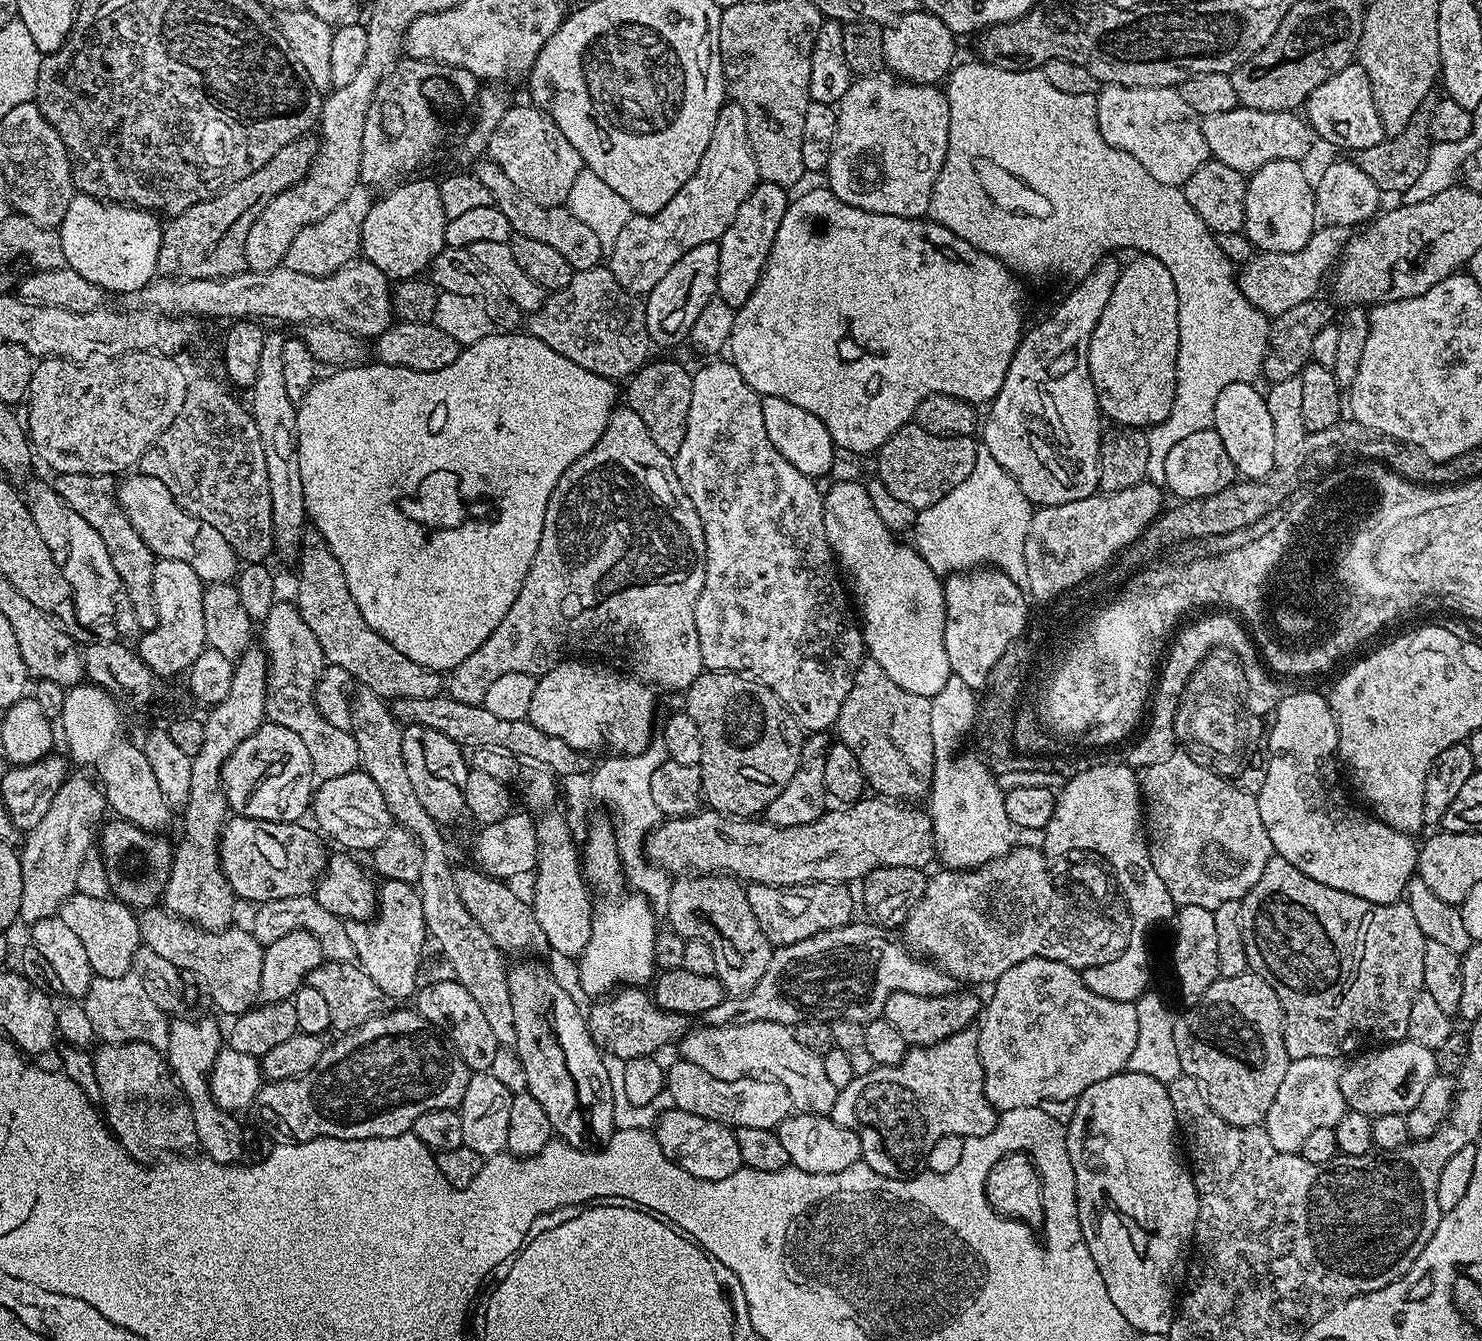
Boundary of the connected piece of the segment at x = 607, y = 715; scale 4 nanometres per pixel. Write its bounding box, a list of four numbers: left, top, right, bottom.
[527,659,657,755]

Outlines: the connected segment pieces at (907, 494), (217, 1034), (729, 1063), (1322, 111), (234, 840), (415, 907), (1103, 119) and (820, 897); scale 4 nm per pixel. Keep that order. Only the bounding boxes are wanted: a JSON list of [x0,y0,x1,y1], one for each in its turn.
[[875,422,978,510],[166,1020,246,1165],[678,1022,837,1116],[1306,62,1386,150],[220,815,330,906],[346,880,429,1001],[1096,84,1210,186],[748,880,853,946]]

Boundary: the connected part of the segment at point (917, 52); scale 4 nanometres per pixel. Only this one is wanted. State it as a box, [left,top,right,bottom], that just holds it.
[882,12,957,85]

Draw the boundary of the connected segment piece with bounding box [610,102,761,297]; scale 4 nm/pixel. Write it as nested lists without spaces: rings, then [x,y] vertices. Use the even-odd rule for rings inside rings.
[[[735,102],[725,103],[718,114],[718,122],[714,126],[714,134],[710,138],[710,146],[706,146],[706,154],[702,154],[702,162],[698,170],[652,216],[634,214],[622,226],[622,234],[618,234],[618,242],[610,249],[610,267],[614,278],[623,288],[643,297],[664,275],[694,246],[714,244],[722,234],[726,234],[726,226],[734,222],[734,214],[738,214],[742,202],[750,198],[750,194],[761,183],[756,159],[748,141],[748,123],[746,110]]]

